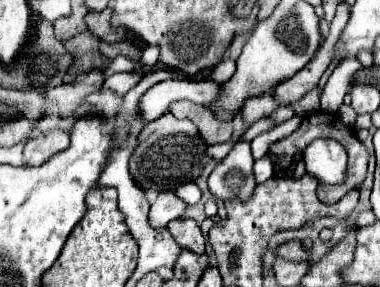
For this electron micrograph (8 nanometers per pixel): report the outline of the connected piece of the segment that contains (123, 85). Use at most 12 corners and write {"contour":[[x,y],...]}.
{"contour":[[142,72],[112,74],[104,88],[126,94],[142,80]]}

